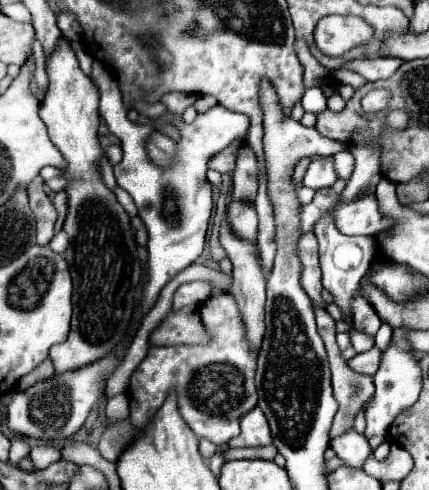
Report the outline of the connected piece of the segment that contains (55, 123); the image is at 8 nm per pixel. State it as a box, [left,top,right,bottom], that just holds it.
[39,37,141,373]

